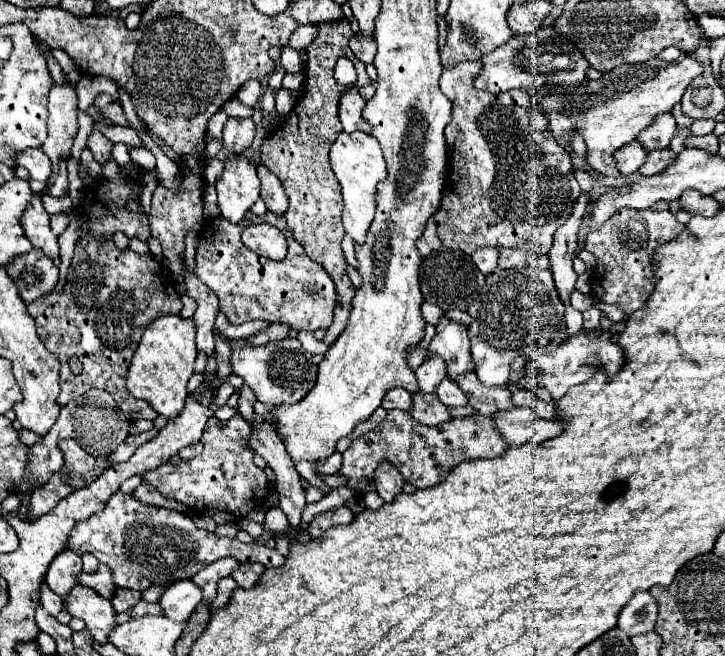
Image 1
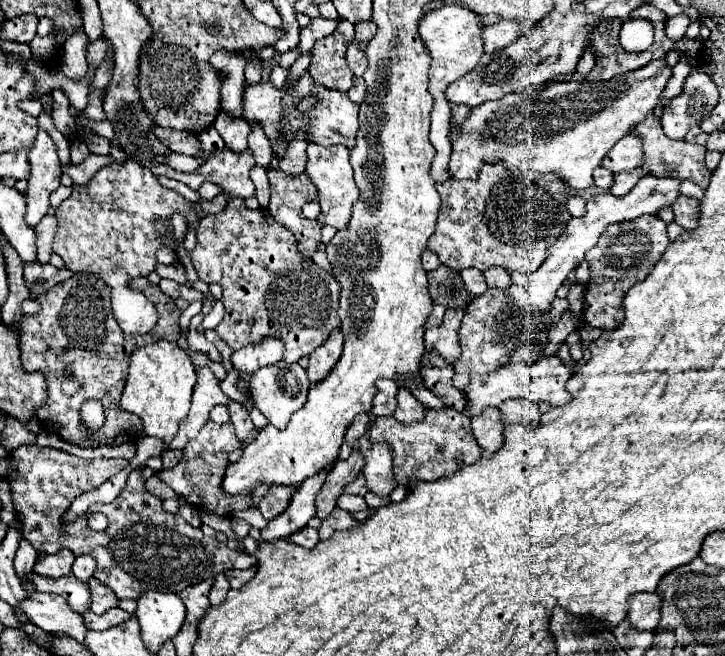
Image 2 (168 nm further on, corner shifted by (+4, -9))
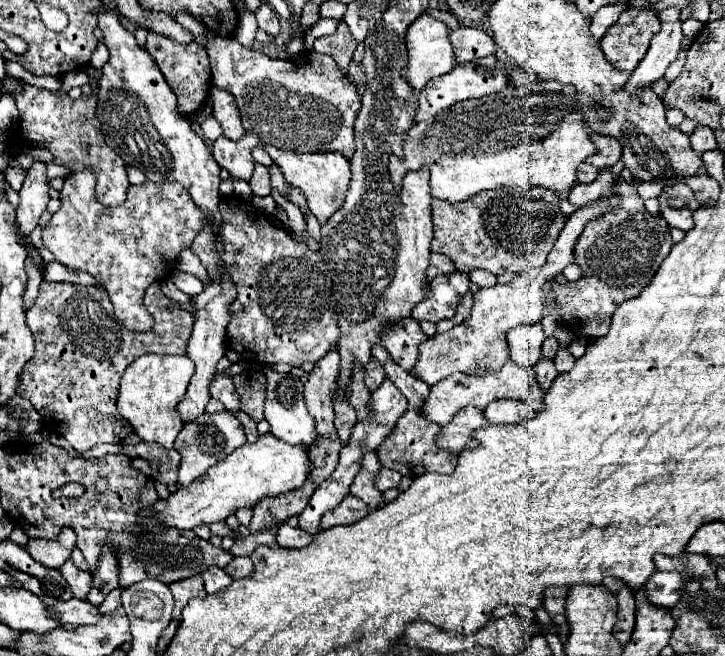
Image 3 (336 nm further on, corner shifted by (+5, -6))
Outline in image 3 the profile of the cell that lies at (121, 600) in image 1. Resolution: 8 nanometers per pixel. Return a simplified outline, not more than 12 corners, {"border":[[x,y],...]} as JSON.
{"border":[[67,560],[59,572],[75,598],[87,600],[91,574]]}

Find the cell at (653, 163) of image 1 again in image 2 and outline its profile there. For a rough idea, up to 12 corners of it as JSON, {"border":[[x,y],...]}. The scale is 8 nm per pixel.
{"border":[[644,169],[620,171],[608,193],[622,197],[642,177]]}

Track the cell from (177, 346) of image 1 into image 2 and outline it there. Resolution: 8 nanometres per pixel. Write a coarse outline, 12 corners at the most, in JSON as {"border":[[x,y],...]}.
{"border":[[178,345],[132,353],[120,407],[168,445],[196,371]]}

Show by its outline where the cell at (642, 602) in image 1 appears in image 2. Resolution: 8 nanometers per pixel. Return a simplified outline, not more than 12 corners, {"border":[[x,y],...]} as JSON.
{"border":[[658,593],[630,597],[628,621],[654,631],[660,621]]}

